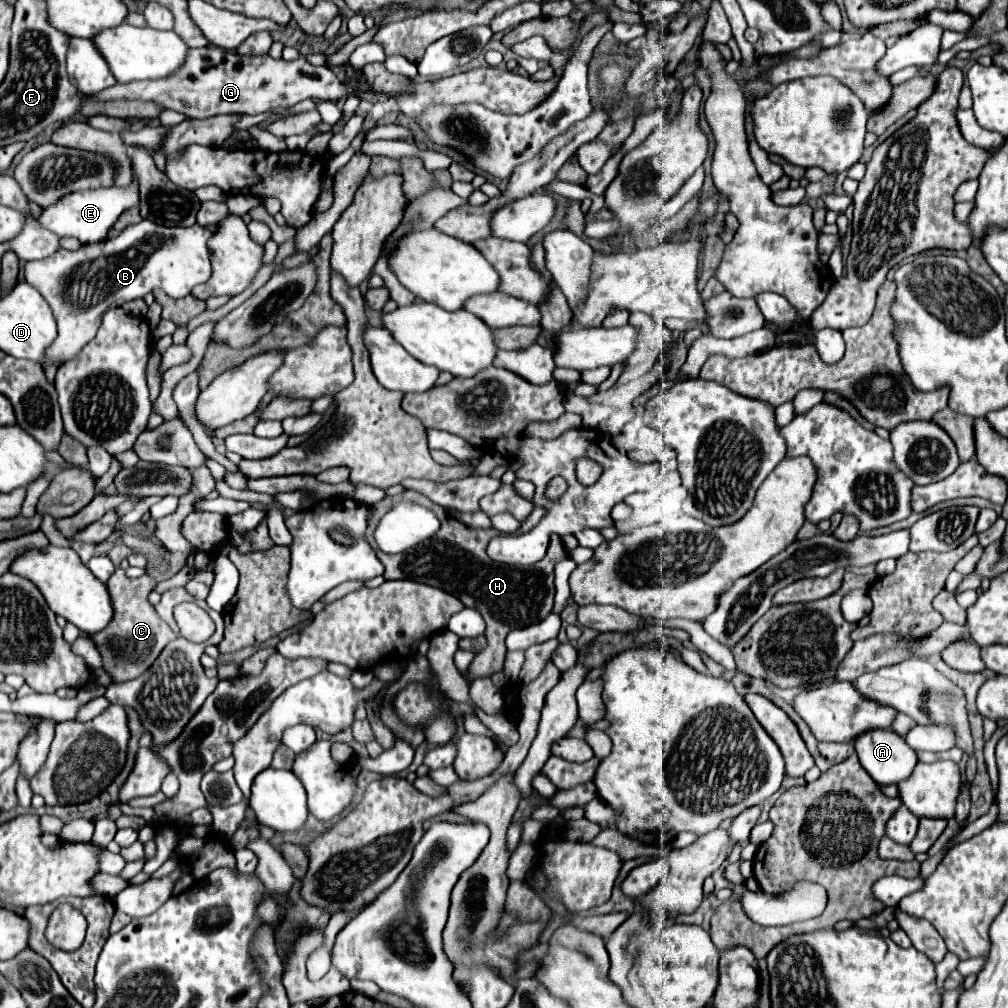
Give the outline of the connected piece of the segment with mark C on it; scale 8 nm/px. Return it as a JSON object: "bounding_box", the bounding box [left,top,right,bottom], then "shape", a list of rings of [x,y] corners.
{"bounding_box":[90,563,176,683],"shape":[[[116,563],[116,571],[108,579],[108,591],[112,595],[114,605],[114,619],[104,631],[90,637],[104,657],[104,669],[112,675],[116,683],[140,677],[158,659],[162,649],[176,637],[176,633],[156,615],[154,607],[148,601],[148,595],[154,585],[156,581],[148,575],[142,575],[140,579],[128,579],[120,563]]]}

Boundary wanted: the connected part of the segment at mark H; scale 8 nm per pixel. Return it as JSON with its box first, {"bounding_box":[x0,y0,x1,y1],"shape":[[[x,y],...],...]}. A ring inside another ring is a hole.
{"bounding_box":[364,489,568,681],"shape":[[[407,489],[399,495],[386,496],[372,507],[374,507],[374,513],[368,519],[368,529],[366,529],[364,537],[376,551],[376,557],[386,567],[384,579],[410,579],[410,581],[426,583],[426,585],[432,585],[432,587],[440,587],[440,589],[452,593],[454,597],[458,597],[466,607],[478,609],[482,613],[484,621],[486,621],[488,647],[476,655],[476,659],[472,661],[472,665],[466,673],[466,679],[472,681],[472,679],[478,679],[478,677],[484,677],[484,675],[494,675],[496,671],[502,671],[504,669],[504,659],[502,659],[504,639],[506,639],[508,631],[534,625],[534,623],[542,621],[546,615],[552,613],[552,605],[554,605],[554,565],[568,557],[566,547],[562,551],[562,539],[558,535],[550,535],[546,559],[542,559],[540,563],[530,565],[530,567],[520,567],[520,571],[518,571],[516,565],[512,567],[512,565],[496,563],[488,557],[486,547],[488,547],[488,541],[494,535],[498,535],[496,529],[488,529],[488,531],[468,529],[460,521],[456,521],[452,515],[448,515],[448,511],[444,507],[433,503],[419,492]],[[402,500],[414,501],[429,509],[434,509],[434,513],[438,515],[442,525],[440,525],[440,531],[434,535],[432,541],[424,541],[424,543],[412,547],[406,553],[384,555],[382,551],[377,549],[373,538],[374,529],[386,514],[386,511],[396,501]],[[484,607],[488,607],[490,613],[484,613]]]}

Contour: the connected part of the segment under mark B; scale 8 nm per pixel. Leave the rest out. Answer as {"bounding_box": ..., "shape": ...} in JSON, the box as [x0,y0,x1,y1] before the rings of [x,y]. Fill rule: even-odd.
{"bounding_box":[24,219,212,363],"shape":[[[142,219],[136,225],[128,225],[118,237],[106,239],[100,243],[88,243],[82,245],[78,251],[68,251],[68,249],[58,249],[58,253],[40,259],[40,261],[28,261],[24,267],[26,281],[40,291],[40,295],[48,301],[48,305],[54,311],[56,323],[58,323],[58,337],[50,345],[48,359],[58,359],[60,363],[68,361],[70,357],[78,355],[80,349],[96,335],[102,315],[114,305],[120,307],[128,301],[142,299],[146,293],[152,293],[154,289],[162,289],[168,297],[178,299],[190,295],[190,291],[208,281],[208,275],[212,275],[212,265],[210,265],[210,253],[208,253],[208,239],[212,237],[212,229],[202,227],[202,225],[192,225],[192,227],[162,227],[156,225],[148,219]],[[152,237],[158,239],[158,247],[152,249],[148,257],[142,257],[138,253],[140,245],[150,245]]]}

